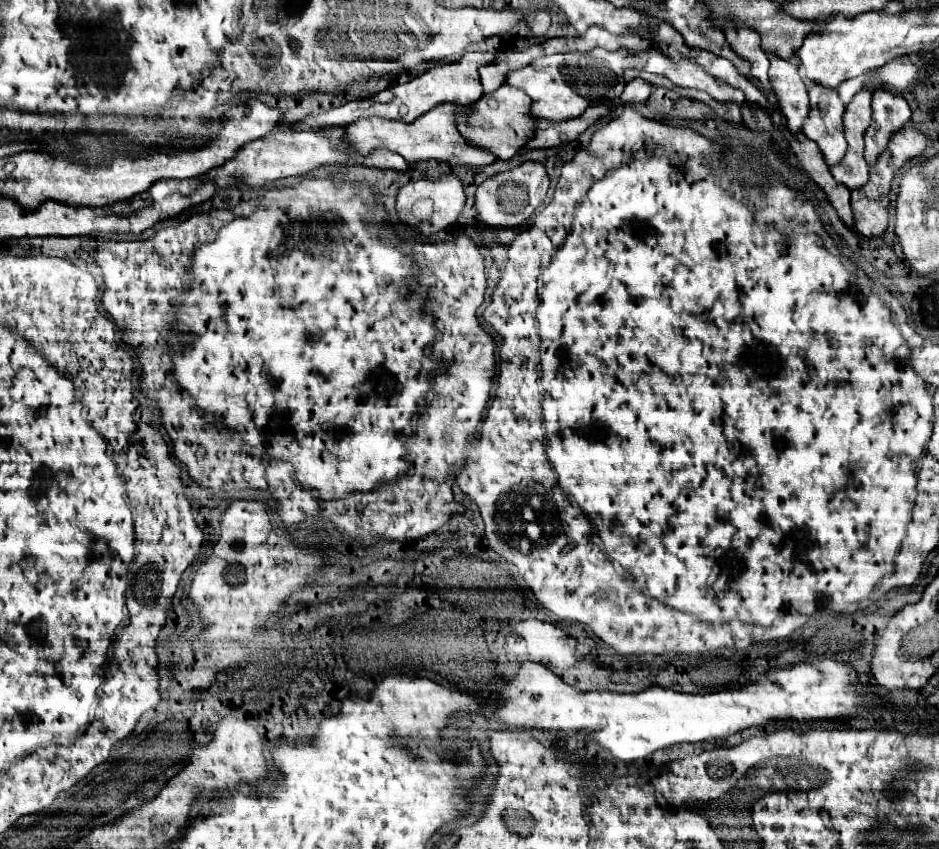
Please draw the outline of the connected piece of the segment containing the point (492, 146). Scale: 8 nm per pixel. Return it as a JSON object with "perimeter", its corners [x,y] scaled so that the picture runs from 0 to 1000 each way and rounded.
{"perimeter":[[[536,100],[525,110],[517,110],[504,124],[499,124],[495,128],[485,128],[482,140],[489,152],[489,159],[495,164],[497,171],[514,176],[514,178],[527,183],[527,187],[540,190],[548,183],[548,176],[553,176],[553,171],[557,171],[557,166],[561,166],[561,161],[565,161],[565,157],[572,150],[561,135],[563,124],[565,124],[565,119],[555,105]]]}

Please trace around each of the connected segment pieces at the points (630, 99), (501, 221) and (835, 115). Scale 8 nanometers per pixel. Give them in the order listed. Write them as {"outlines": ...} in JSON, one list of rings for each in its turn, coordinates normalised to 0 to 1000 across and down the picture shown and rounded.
{"outlines":[[[[674,93],[668,98],[668,121],[685,121],[689,119],[695,100],[685,93]]],[[[559,190],[557,194],[529,204],[521,211],[517,211],[506,227],[506,246],[510,251],[510,258],[521,265],[521,267],[536,267],[536,270],[546,270],[557,265],[568,249],[580,237],[580,227],[585,220],[585,208],[583,201],[576,192],[570,190]]],[[[868,100],[862,105],[864,131],[859,143],[855,145],[855,157],[864,166],[868,166],[879,185],[883,197],[898,192],[902,168],[898,161],[898,131],[900,124],[896,121],[889,105],[876,105]]]]}

